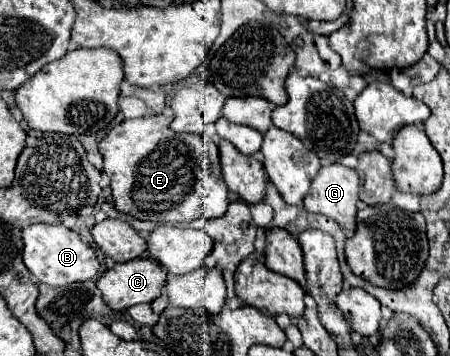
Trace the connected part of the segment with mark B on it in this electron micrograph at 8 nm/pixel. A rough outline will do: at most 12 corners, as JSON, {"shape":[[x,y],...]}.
{"shape":[[64,225],[22,231],[24,265],[60,287],[96,277],[96,251]]}

